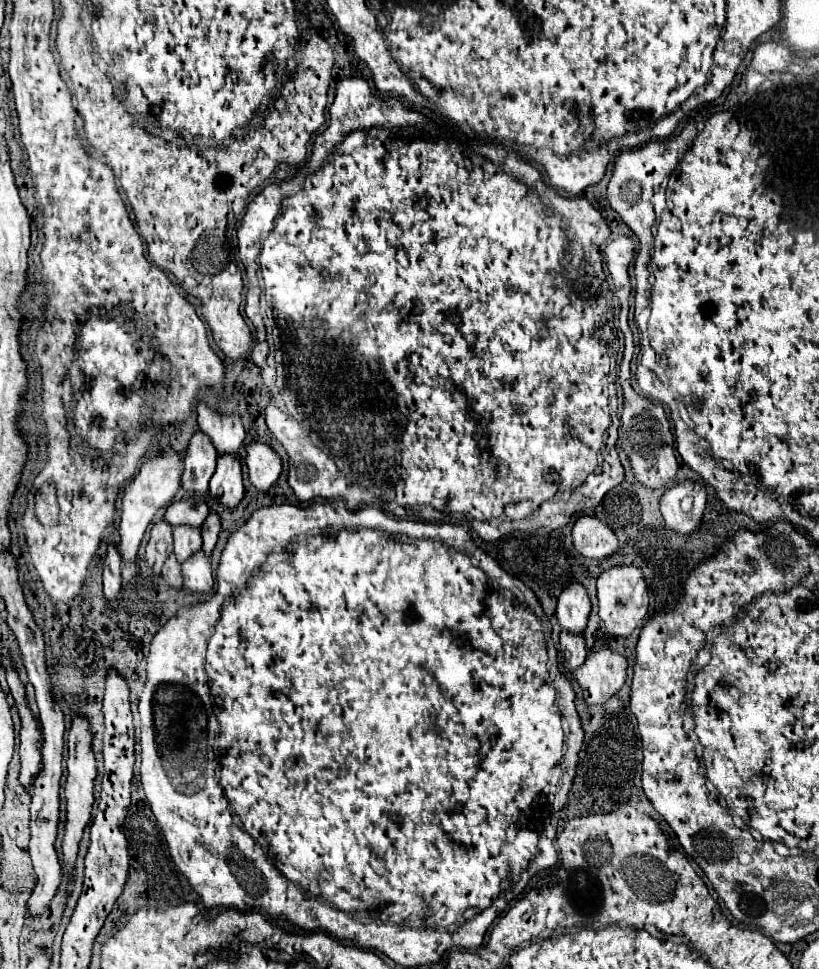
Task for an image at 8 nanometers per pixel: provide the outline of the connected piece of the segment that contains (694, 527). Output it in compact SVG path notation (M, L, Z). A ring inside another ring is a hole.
M689 480L671 486L661 496L661 514L665 526L681 536L691 536L699 530L705 506L705 488Z

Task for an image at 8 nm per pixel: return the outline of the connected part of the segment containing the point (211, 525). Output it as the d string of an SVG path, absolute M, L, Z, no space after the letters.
M209 514L205 524L201 526L201 538L203 538L201 550L205 556L211 556L215 542L217 542L217 536L219 536L219 518L217 518L217 514Z

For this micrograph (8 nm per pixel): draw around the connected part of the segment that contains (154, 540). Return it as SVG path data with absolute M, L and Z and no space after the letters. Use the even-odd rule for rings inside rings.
M161 520L151 528L151 538L149 538L147 548L145 548L145 564L149 566L153 576L161 574L161 566L171 552L173 552L171 526Z

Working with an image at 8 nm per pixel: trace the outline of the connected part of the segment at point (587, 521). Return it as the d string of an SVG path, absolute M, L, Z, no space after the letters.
M581 516L573 524L573 546L583 558L601 562L617 552L619 540L607 524L591 516Z

